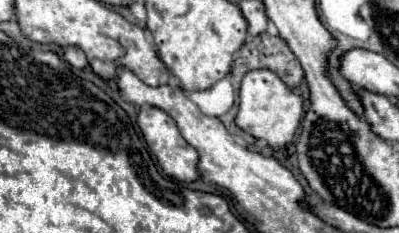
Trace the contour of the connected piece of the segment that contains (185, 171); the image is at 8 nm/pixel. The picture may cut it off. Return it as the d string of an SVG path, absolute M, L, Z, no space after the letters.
M142 106L140 108L140 114L138 114L138 126L144 134L144 140L146 144L150 146L152 154L156 156L160 168L170 176L170 178L176 178L180 182L194 182L198 180L198 152L180 136L178 128L176 128L176 122L160 108L154 108L154 106Z

